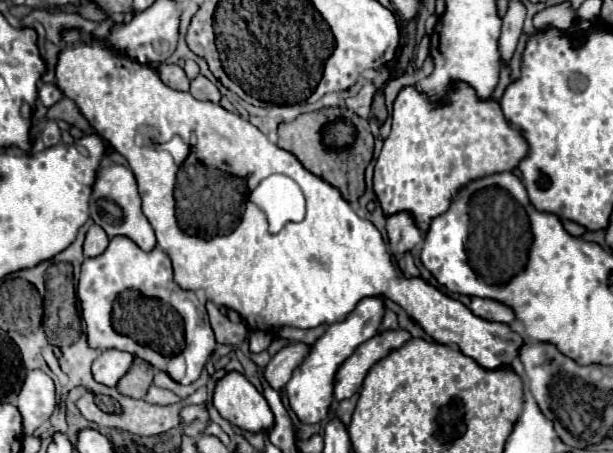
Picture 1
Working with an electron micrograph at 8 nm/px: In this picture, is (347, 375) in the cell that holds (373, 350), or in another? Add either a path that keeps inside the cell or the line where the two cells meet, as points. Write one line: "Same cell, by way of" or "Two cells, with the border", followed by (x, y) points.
Same cell, by way of (362, 368)

